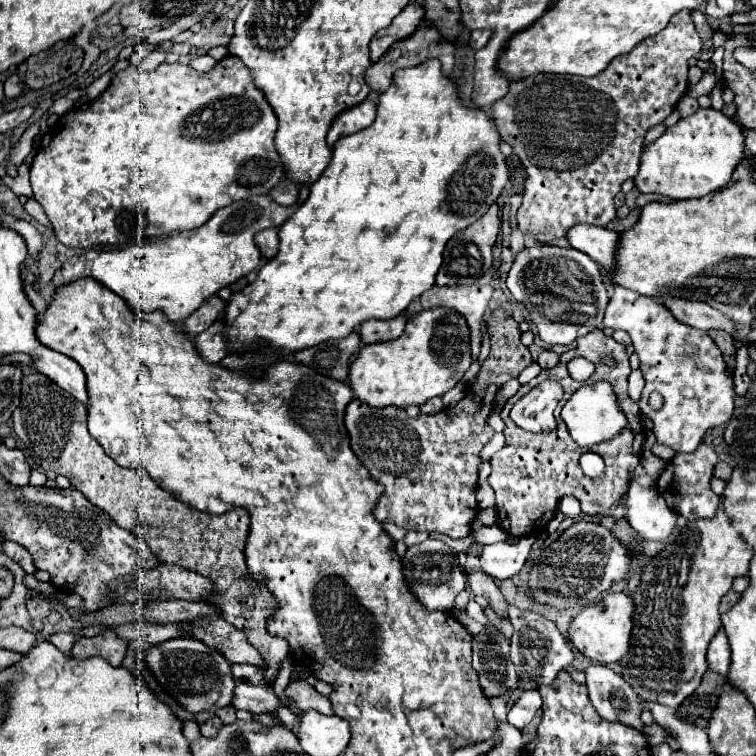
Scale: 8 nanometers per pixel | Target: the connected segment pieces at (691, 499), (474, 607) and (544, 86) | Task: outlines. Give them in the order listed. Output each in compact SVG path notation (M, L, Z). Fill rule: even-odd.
M700 443L700 447L692 453L676 455L658 479L658 487L660 487L662 495L666 499L670 499L670 507L674 507L688 521L714 517L714 513L716 513L718 495L712 493L712 489L710 489L710 479L712 479L716 463L718 463L718 457L716 457L714 449L706 443Z
M470 599L468 601L468 605L466 605L466 613L472 617L472 619L476 619L476 621L480 621L480 623L488 623L488 619L486 619L486 615L484 615L484 609L474 601L474 599Z
M688 9L676 13L658 35L644 39L628 55L616 57L594 77L538 73L510 83L506 97L490 107L500 137L512 147L526 171L524 203L516 215L522 233L538 243L550 243L556 237L566 237L566 231L576 223L606 227L616 217L614 197L622 183L638 173L646 131L662 123L688 91L688 59L698 57L702 51L690 13Z

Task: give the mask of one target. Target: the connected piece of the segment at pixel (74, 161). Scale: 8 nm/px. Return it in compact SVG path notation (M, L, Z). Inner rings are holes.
M224 57L222 61L230 63L218 63L214 69L206 73L194 71L190 65L184 63L162 63L154 71L140 71L136 65L128 65L124 71L118 71L110 87L96 99L86 101L74 109L70 109L66 115L62 115L42 137L40 149L34 157L34 163L30 167L30 185L34 191L34 199L42 205L46 211L56 237L72 249L88 249L94 245L110 245L110 247L120 247L120 245L136 245L146 237L160 237L168 235L174 231L186 231L186 229L196 229L204 225L218 209L244 199L248 195L266 195L278 181L284 179L284 167L280 163L280 155L274 147L274 135L276 135L276 115L272 113L272 107L266 103L264 95L260 89L254 87L252 77L248 67L240 63L236 57Z

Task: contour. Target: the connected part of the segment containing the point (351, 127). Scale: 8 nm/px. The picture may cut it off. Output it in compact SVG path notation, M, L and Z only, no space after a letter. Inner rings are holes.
M368 99L362 101L358 107L346 109L344 113L340 113L340 117L336 117L336 121L328 131L328 137L326 137L328 147L334 147L334 143L346 135L352 135L370 127L374 119L376 119L376 105Z

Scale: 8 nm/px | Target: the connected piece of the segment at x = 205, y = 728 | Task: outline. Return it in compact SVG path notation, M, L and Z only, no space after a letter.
M214 715L214 717L210 717L206 723L200 725L200 733L202 733L204 737L214 737L220 727L222 727L222 721Z

